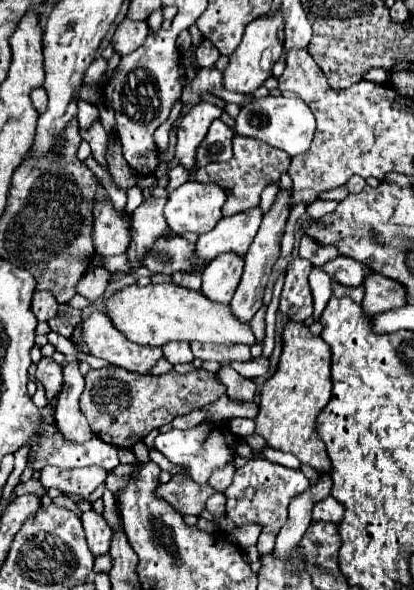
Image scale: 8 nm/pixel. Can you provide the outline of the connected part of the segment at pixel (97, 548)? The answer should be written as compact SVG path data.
M86 511L82 513L82 527L84 527L84 533L86 533L86 543L88 543L88 549L94 557L100 557L100 555L106 555L108 553L108 547L110 547L110 535L112 535L112 529L108 527L106 519L94 511Z

